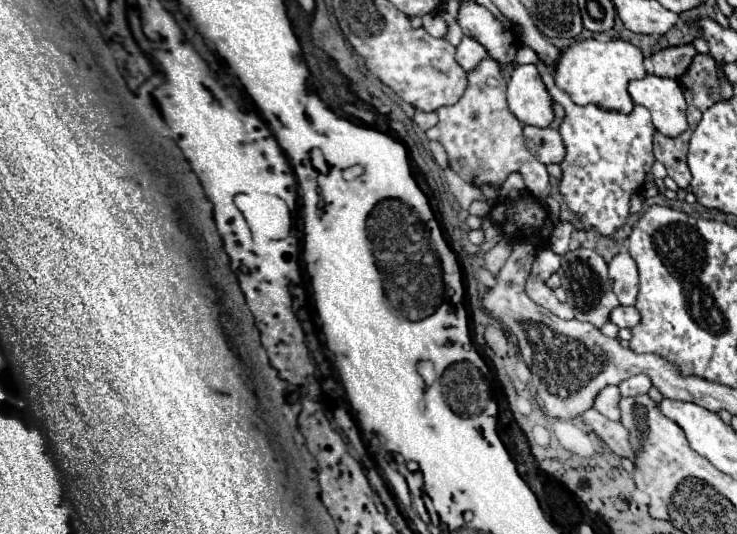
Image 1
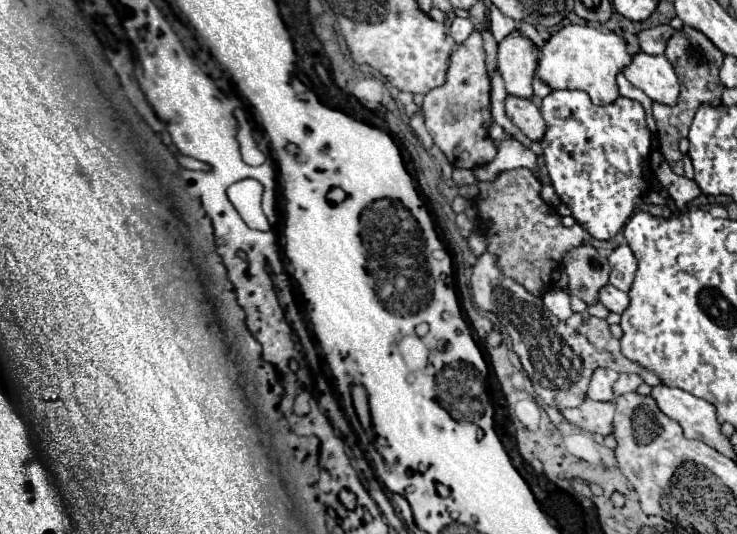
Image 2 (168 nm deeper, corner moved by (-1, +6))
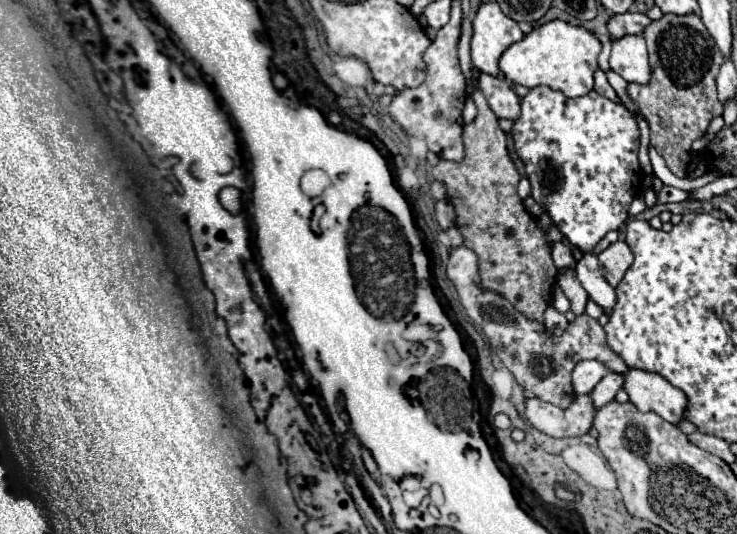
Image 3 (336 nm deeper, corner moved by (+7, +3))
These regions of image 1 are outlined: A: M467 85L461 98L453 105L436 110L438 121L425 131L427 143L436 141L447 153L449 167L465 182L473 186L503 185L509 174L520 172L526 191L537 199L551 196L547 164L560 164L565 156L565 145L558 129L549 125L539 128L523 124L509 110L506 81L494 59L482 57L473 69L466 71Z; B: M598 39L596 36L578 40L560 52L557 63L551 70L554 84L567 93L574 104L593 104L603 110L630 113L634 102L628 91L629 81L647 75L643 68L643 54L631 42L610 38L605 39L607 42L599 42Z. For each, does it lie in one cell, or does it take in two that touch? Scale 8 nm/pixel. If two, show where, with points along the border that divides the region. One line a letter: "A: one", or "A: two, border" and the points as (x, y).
A: two, border (523, 124), (521, 135), (524, 138), (525, 146), (545, 165)
B: one

